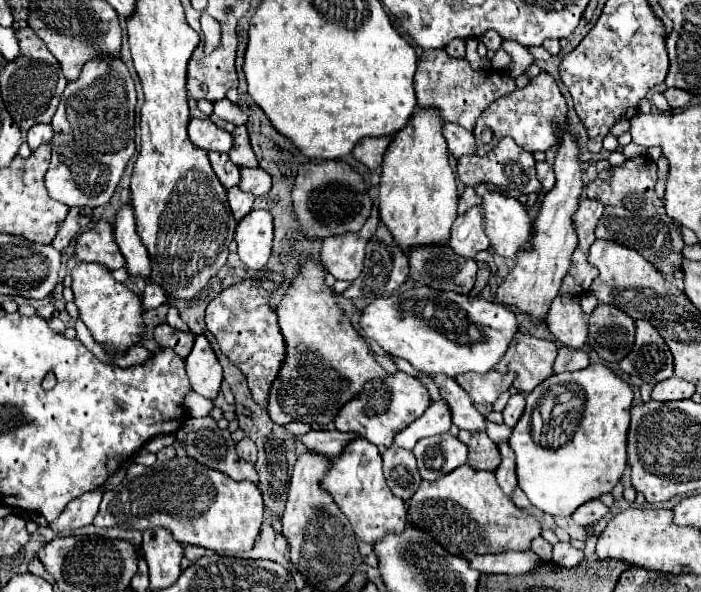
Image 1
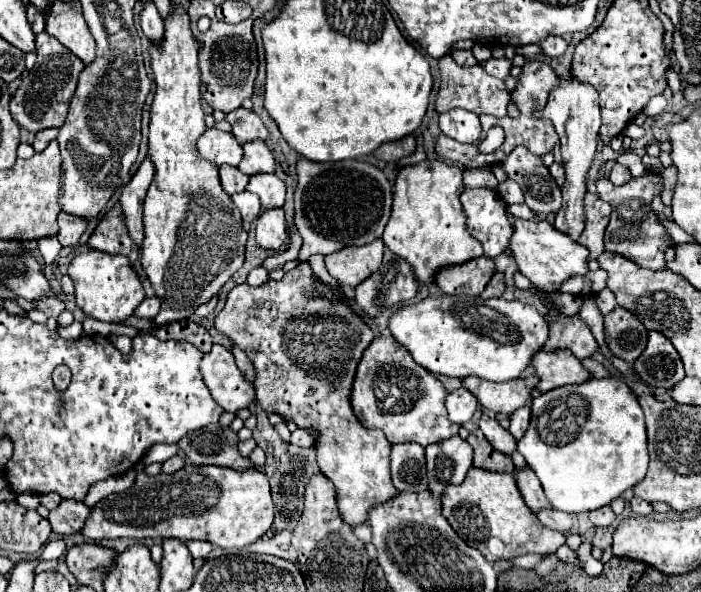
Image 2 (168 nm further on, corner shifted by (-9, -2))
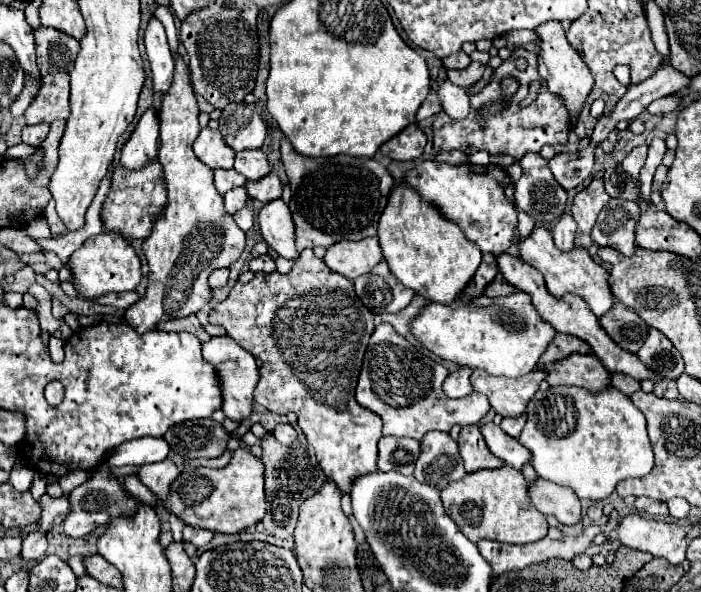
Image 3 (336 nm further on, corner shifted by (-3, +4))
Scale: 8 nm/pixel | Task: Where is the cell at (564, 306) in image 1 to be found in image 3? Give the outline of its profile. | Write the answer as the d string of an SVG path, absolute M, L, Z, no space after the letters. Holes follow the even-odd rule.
M558 333L556 339L552 341L552 347L548 347L548 351L540 357L540 369L546 365L546 363L556 363L556 361L562 361L566 357L570 357L572 353L580 353L580 355L588 355L590 353L590 347L588 343L584 343L582 339L576 339L572 335L564 335L564 333Z

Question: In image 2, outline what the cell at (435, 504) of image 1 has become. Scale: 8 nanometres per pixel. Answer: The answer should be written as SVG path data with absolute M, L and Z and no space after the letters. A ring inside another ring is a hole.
M472 467L460 485L450 485L440 495L440 503L442 515L460 535L460 539L478 549L488 561L514 559L526 553L548 555L556 553L556 549L566 543L562 533L544 527L538 517L524 505L512 475L500 475Z

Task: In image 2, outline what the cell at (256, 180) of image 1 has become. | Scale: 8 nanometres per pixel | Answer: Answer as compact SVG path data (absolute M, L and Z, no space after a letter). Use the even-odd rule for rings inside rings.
M258 173L258 175L252 175L246 191L256 193L260 197L260 201L262 201L264 207L282 207L284 205L286 185L274 173Z

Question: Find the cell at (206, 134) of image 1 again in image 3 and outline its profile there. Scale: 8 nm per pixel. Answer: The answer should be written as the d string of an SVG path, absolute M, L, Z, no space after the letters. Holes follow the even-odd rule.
M202 129L198 139L194 141L194 153L196 157L212 167L212 169L232 169L234 165L234 151L224 143L222 135L214 129Z

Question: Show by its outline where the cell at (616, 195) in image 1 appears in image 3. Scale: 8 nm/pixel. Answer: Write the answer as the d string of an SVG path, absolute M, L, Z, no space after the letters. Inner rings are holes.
M610 199L610 203L598 215L598 221L592 229L592 241L600 247L612 247L622 255L634 255L634 229L636 219L640 217L638 213L638 203Z

